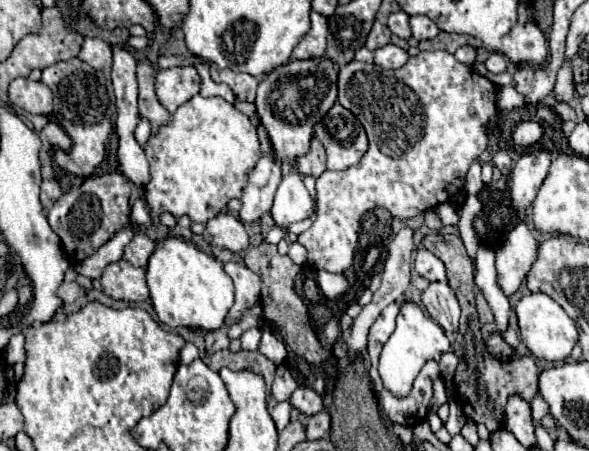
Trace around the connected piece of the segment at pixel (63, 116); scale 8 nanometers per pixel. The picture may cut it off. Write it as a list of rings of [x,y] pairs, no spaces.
[[[80,58],[70,62],[56,62],[42,70],[42,84],[46,84],[54,94],[52,120],[64,128],[72,138],[72,150],[68,154],[56,154],[54,162],[74,176],[90,176],[94,168],[106,156],[106,140],[114,128],[116,104],[112,98],[112,82],[104,78],[102,72],[92,70]]]

